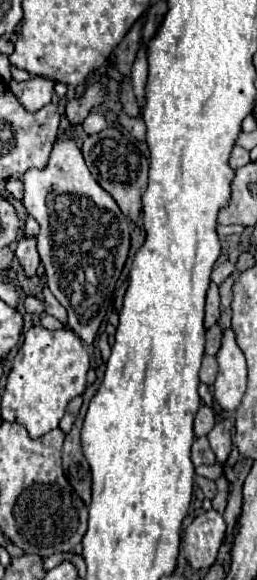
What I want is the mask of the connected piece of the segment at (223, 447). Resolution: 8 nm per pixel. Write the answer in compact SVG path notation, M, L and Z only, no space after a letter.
M223 419L219 425L215 425L209 435L207 435L215 455L217 455L217 461L219 463L225 463L229 453L231 453L231 447L233 447L233 437L231 437L231 421L229 419Z

